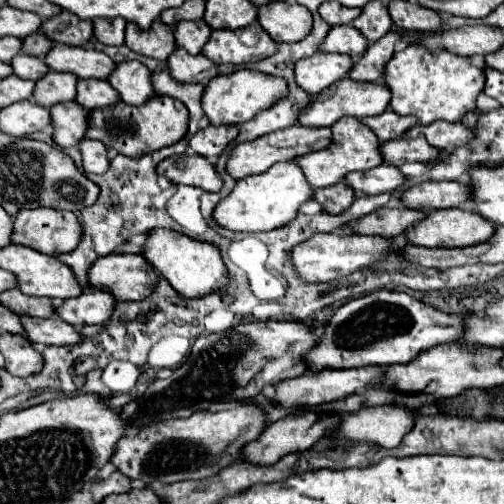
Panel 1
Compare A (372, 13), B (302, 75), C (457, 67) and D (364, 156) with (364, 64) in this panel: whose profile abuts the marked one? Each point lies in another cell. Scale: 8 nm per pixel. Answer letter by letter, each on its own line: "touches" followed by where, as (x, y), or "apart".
A: touches (380, 38)
B: touches (352, 68)
C: touches (385, 67)
D: apart

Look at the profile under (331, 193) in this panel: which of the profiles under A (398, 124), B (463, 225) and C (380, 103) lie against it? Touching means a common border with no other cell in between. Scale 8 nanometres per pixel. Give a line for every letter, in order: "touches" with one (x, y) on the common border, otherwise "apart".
A: apart
B: apart
C: apart

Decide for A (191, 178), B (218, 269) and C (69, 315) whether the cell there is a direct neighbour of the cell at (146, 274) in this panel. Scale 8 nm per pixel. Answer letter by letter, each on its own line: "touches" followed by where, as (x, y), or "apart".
A: apart
B: touches (150, 263)
C: touches (106, 290)

